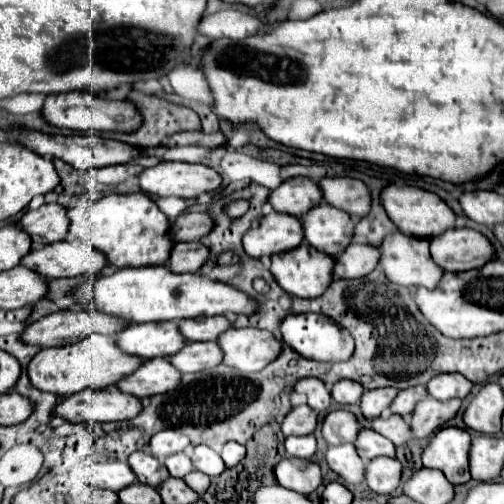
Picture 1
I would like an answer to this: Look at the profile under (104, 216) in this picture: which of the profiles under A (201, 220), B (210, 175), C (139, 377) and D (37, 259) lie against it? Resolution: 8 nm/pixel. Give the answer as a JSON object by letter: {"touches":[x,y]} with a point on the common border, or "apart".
{"A":{"touches":[168,230]},"B":{"touches":[147,193]},"C":"apart","D":{"touches":[93,247]}}

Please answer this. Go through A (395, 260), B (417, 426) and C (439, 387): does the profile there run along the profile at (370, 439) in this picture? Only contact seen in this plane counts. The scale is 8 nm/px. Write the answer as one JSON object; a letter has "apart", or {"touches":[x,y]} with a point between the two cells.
{"A":"apart","B":"apart","C":"apart"}

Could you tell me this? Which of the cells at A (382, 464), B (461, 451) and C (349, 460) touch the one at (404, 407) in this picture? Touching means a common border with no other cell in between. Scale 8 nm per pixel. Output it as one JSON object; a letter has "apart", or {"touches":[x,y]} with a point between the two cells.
{"A":"apart","B":"apart","C":"apart"}

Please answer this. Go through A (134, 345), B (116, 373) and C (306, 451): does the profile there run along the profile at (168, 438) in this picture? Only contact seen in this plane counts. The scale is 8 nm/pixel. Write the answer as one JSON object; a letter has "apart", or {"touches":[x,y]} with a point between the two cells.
{"A":"apart","B":"apart","C":"apart"}

